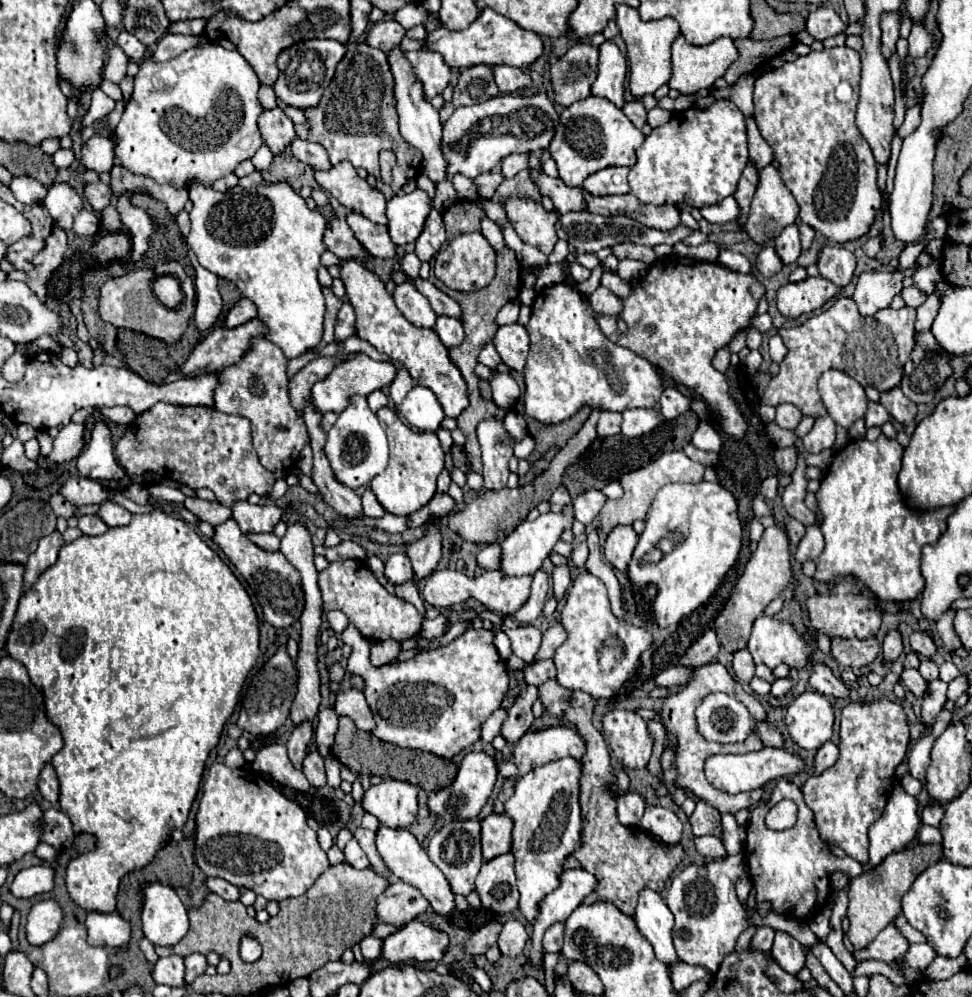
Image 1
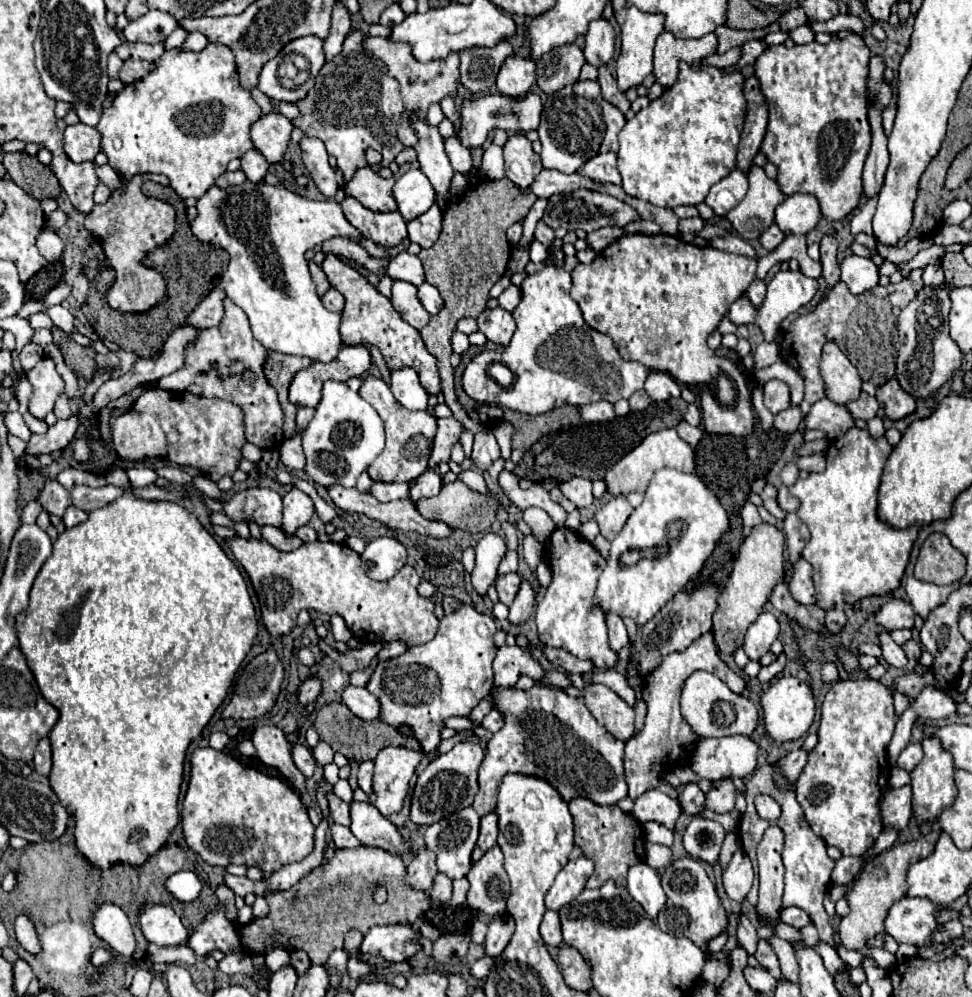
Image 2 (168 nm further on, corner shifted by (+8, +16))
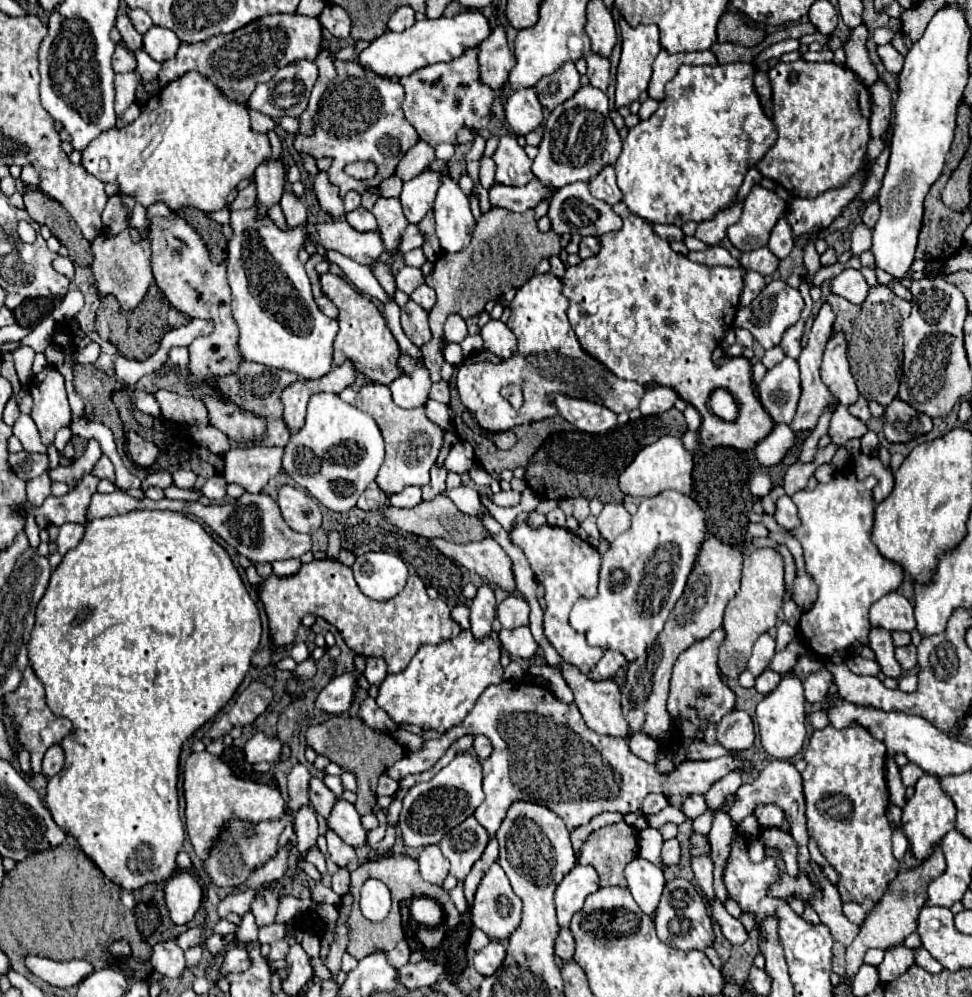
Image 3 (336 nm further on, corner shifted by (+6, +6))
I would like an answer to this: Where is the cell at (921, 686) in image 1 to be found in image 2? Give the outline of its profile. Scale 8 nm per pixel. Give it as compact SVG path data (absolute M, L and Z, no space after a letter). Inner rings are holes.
M888 632L878 634L878 644L882 648L882 658L894 666L894 668L904 668L908 664L908 658L904 656L904 650L890 638Z

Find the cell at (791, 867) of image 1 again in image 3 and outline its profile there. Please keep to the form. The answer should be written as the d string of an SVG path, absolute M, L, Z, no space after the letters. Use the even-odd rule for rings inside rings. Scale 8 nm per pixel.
M766 846L764 848L766 854L778 854L778 870L782 870L782 878L778 878L778 882L774 882L774 886L770 886L770 894L774 894L776 898L800 898L806 906L812 906L816 910L816 914L820 916L822 924L828 926L832 938L834 938L834 950L832 950L832 972L836 972L838 976L844 976L844 952L848 948L848 944L856 938L858 934L858 926L848 922L846 916L842 914L842 900L840 900L840 894L838 894L838 888L826 878L826 874L822 872L822 868L812 862L812 874L808 872L798 872L798 876L790 876L786 872L786 866L784 866L784 858L782 858L782 852L778 848L772 848L772 846Z

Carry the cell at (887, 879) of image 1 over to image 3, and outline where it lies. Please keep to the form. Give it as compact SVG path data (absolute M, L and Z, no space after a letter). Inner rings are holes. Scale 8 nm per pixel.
M934 848L930 858L926 858L920 866L916 866L912 870L898 872L898 876L886 888L886 894L882 894L882 898L868 912L868 916L862 922L860 932L854 938L854 942L846 948L846 974L848 976L854 976L858 972L858 968L864 964L862 960L864 960L864 954L866 954L868 948L888 950L888 948L900 944L908 934L912 934L916 930L918 912L926 904L926 886L928 886L928 882L938 878L944 870L946 870L944 854L942 854L940 848Z

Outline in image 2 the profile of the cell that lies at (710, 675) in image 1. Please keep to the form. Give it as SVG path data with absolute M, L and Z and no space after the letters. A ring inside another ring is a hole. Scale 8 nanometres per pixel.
M712 632L702 634L684 652L668 654L662 660L662 664L656 668L656 672L652 672L644 680L642 696L644 696L644 702L648 706L646 724L644 724L644 728L642 728L642 732L638 736L634 736L632 740L626 742L626 780L628 780L628 790L630 790L628 796L632 800L636 800L640 794L644 794L650 788L656 788L658 776L650 770L650 764L654 764L654 762L660 762L660 764L686 762L690 758L690 754L694 752L698 740L700 740L696 736L696 732L690 728L690 724L680 714L682 684L696 670L708 670L708 672L716 674L736 694L742 694L744 688L746 688L744 680L720 660Z

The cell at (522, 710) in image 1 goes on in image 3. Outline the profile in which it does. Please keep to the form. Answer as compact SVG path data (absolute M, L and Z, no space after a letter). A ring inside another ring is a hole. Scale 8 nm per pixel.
M480 734L480 736L476 736L476 740L474 740L474 750L476 750L478 758L484 760L484 758L488 758L490 752L492 752L492 742L490 742L484 734Z

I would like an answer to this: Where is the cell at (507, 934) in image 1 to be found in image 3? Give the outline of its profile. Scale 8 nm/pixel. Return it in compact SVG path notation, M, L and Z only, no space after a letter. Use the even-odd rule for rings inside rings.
M490 940L490 944L474 956L474 966L482 976L490 976L502 964L504 954L506 954L504 944L500 940Z

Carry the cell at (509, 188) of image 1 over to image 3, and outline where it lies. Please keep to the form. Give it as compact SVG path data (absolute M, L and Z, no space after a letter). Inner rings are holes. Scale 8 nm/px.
M490 208L478 218L470 246L454 254L444 252L434 262L432 272L426 276L426 284L436 292L436 306L430 310L432 340L420 348L432 382L442 380L440 378L440 368L444 364L442 336L444 336L446 318L450 314L460 314L462 318L482 314L486 302L494 298L494 292L504 292L502 282L512 282L510 276L512 276L514 256L530 258L530 268L534 268L540 262L540 258L550 258L554 254L560 254L560 238L554 232L546 232L546 234L538 232L534 210L526 210L526 214L514 214L504 208Z

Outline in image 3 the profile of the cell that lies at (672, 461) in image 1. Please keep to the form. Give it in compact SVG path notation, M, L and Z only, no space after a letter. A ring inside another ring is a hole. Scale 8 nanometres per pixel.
M662 436L654 446L646 446L638 452L632 464L618 476L620 490L628 496L656 496L664 490L678 490L682 494L690 494L692 490L692 454L682 446L680 438Z

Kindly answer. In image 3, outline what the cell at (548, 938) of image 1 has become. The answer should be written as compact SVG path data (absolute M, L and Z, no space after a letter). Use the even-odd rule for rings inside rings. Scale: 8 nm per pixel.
M560 928L558 936L556 936L554 952L556 952L556 956L560 956L564 962L566 962L566 960L572 960L572 956L574 956L574 938L572 938L572 932L570 932L568 928Z

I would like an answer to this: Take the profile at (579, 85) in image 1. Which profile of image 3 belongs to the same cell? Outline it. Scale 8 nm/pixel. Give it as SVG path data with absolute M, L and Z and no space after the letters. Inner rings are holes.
M572 62L558 68L554 74L548 74L534 86L538 100L544 108L554 110L558 104L566 102L580 90L580 74Z

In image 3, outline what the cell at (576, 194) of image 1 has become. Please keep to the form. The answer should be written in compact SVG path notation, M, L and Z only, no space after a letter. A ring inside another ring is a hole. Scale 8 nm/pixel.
M510 134L500 138L500 146L492 158L498 166L498 170L496 170L498 184L526 186L534 178L532 160L526 156L524 148L520 148L516 138Z

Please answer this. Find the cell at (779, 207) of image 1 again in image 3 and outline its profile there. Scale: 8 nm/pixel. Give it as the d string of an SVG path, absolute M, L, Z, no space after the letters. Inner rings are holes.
M756 184L744 200L740 220L728 228L730 242L740 252L750 252L766 246L776 222L786 214L786 202L772 190Z

